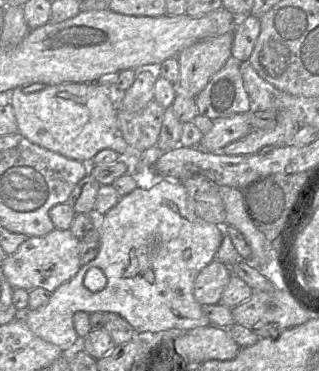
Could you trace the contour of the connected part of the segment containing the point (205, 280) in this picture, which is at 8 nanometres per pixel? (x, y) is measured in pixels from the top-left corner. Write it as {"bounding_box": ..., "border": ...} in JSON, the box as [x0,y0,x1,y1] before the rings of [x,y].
{"bounding_box":[195,259,232,305],"border":[[[214,259],[199,272],[195,279],[195,299],[201,305],[220,303],[222,293],[231,276],[232,271],[230,267]]]}

